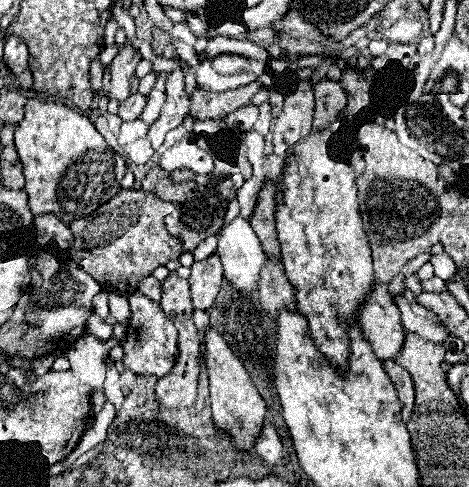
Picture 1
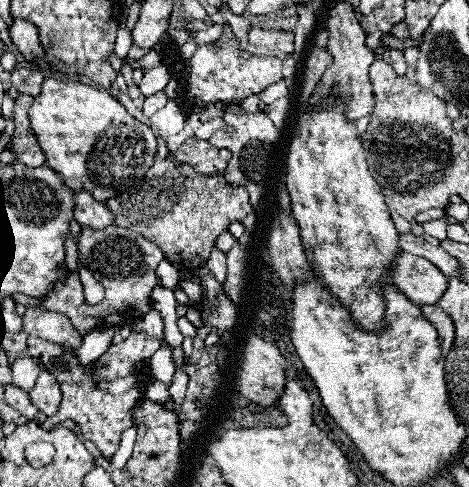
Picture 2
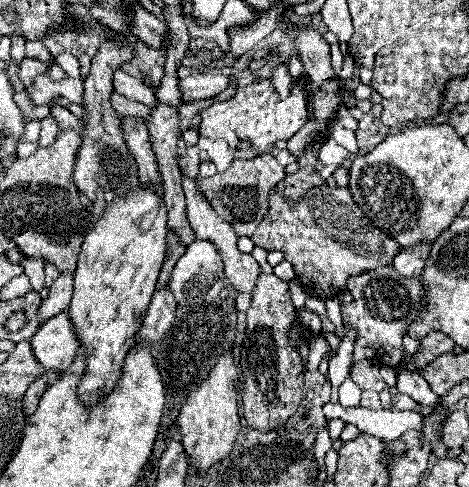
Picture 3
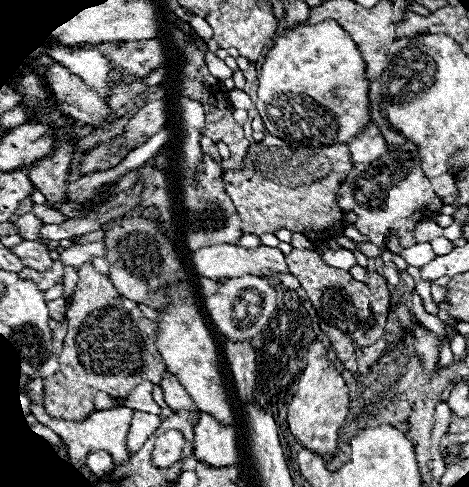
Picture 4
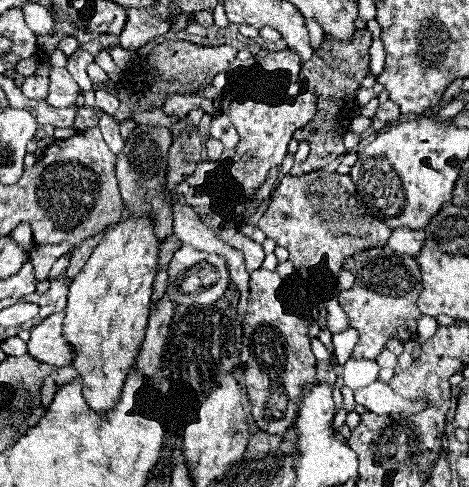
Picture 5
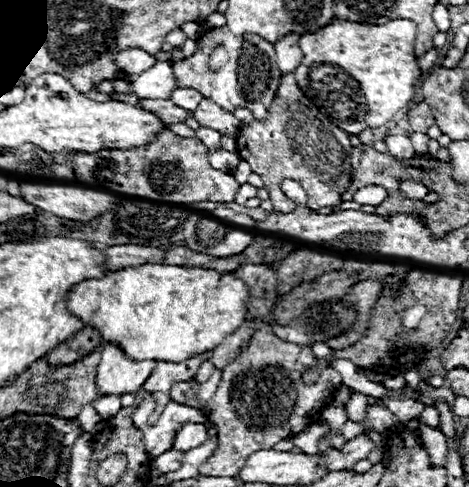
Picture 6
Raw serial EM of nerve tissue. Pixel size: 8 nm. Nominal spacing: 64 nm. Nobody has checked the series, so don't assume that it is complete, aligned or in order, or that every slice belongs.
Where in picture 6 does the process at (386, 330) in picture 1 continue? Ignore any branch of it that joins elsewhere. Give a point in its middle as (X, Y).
(115, 373)

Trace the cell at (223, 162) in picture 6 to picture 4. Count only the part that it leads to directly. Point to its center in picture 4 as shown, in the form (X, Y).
(344, 258)

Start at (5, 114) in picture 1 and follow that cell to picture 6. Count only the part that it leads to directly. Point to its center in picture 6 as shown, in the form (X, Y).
(426, 61)

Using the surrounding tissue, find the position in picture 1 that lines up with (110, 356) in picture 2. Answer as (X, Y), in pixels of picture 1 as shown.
(49, 386)

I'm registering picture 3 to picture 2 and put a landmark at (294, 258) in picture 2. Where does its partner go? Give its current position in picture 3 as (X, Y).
(155, 311)

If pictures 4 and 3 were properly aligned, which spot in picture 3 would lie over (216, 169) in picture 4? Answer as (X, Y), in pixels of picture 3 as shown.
(271, 177)

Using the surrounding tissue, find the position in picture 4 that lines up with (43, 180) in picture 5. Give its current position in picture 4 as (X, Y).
(81, 351)

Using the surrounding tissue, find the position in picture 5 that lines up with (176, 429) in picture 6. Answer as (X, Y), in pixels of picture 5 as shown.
(7, 276)

